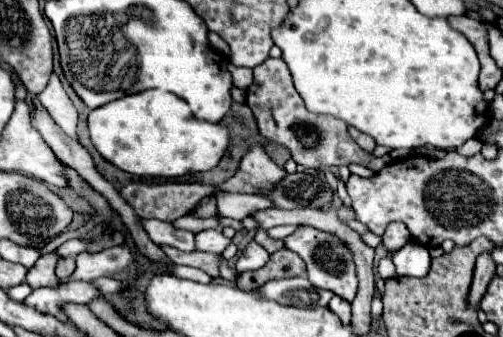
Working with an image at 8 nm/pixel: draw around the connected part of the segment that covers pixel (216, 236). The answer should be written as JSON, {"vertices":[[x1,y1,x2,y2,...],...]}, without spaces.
{"vertices":[[203,230,195,236,195,240,197,240,197,250,213,254,221,254,231,244,231,240,225,238,221,230]]}

